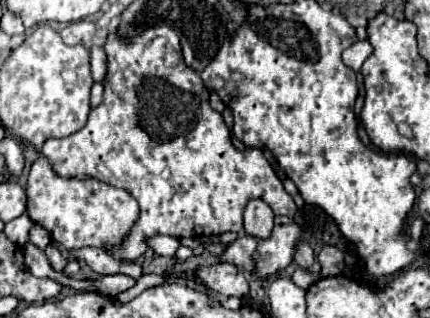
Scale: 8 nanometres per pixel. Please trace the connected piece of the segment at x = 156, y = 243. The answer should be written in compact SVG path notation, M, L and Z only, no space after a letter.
M154 235L146 243L150 249L154 249L156 255L164 255L164 257L172 257L180 245L180 241L170 235Z

